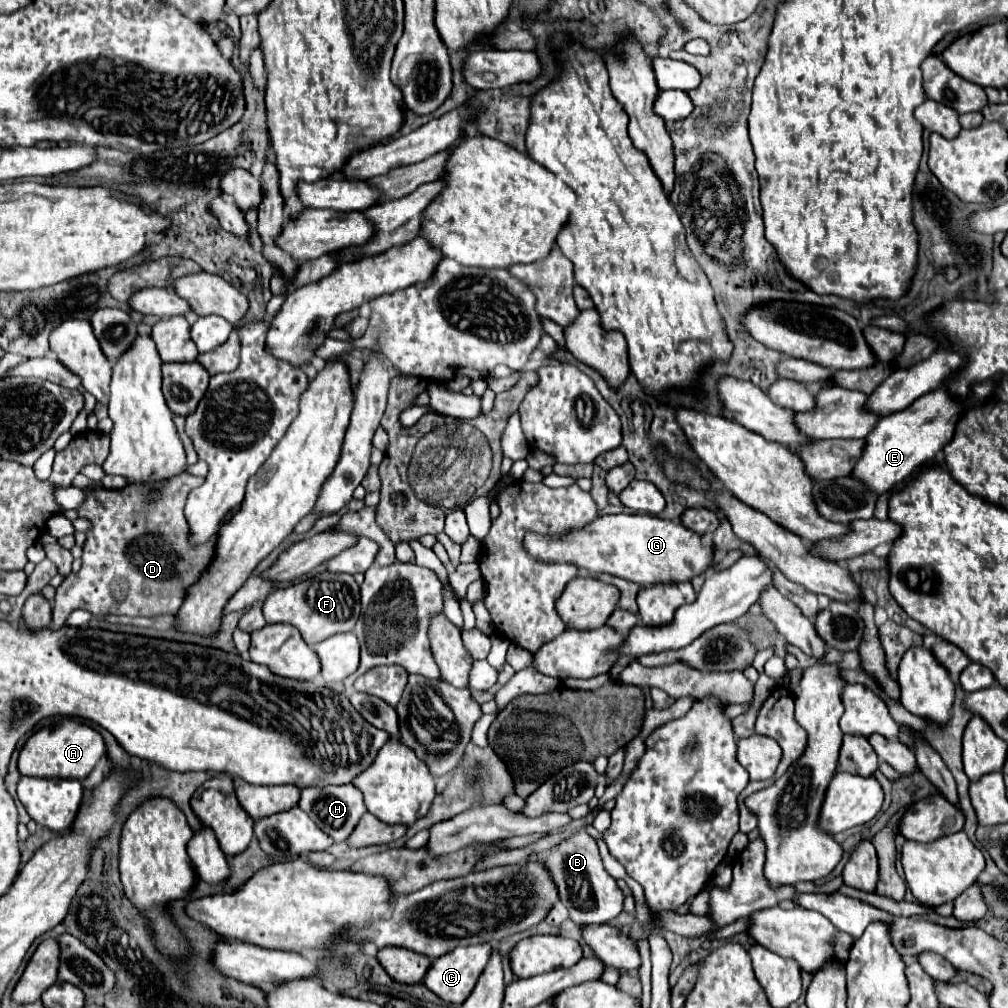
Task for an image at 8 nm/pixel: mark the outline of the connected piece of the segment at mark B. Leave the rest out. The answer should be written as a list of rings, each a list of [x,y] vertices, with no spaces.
[[[579,831],[571,839],[563,841],[559,847],[551,849],[551,853],[545,857],[545,863],[557,883],[561,903],[567,907],[571,919],[579,927],[609,923],[623,911],[623,891],[603,867],[595,839],[589,837],[585,831]]]

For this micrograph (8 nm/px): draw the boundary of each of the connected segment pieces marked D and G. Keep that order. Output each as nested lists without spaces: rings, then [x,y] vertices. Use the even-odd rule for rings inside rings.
[[[181,473],[163,485],[163,493],[155,501],[149,501],[149,495],[145,495],[147,489],[137,485],[123,489],[85,489],[85,501],[77,507],[77,513],[91,523],[91,529],[83,545],[79,573],[69,575],[57,587],[51,629],[63,627],[75,609],[85,609],[93,615],[175,615],[187,587],[199,579],[201,571],[213,559],[213,547],[189,547],[189,525],[183,515],[189,491],[203,481],[191,473]],[[173,537],[179,537],[179,545],[175,545]]]
[[[605,515],[597,517],[581,531],[561,537],[529,533],[523,547],[545,563],[573,563],[589,573],[609,573],[639,585],[683,583],[703,575],[715,565],[715,549],[701,543],[701,535],[655,515]]]

